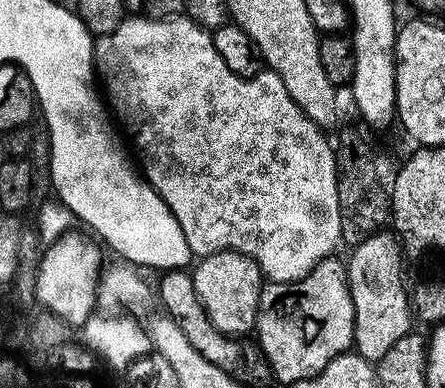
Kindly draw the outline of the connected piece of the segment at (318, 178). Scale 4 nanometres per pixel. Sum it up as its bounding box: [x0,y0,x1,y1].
[94,17,342,283]

